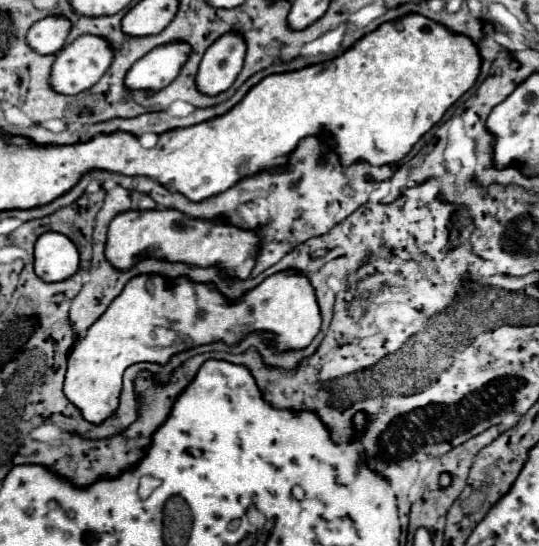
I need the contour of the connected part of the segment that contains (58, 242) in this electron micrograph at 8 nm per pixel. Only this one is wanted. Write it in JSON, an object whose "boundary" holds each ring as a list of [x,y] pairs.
{"boundary":[[[47,231],[35,243],[35,273],[43,281],[63,281],[77,273],[79,251],[75,243],[55,231]]]}

